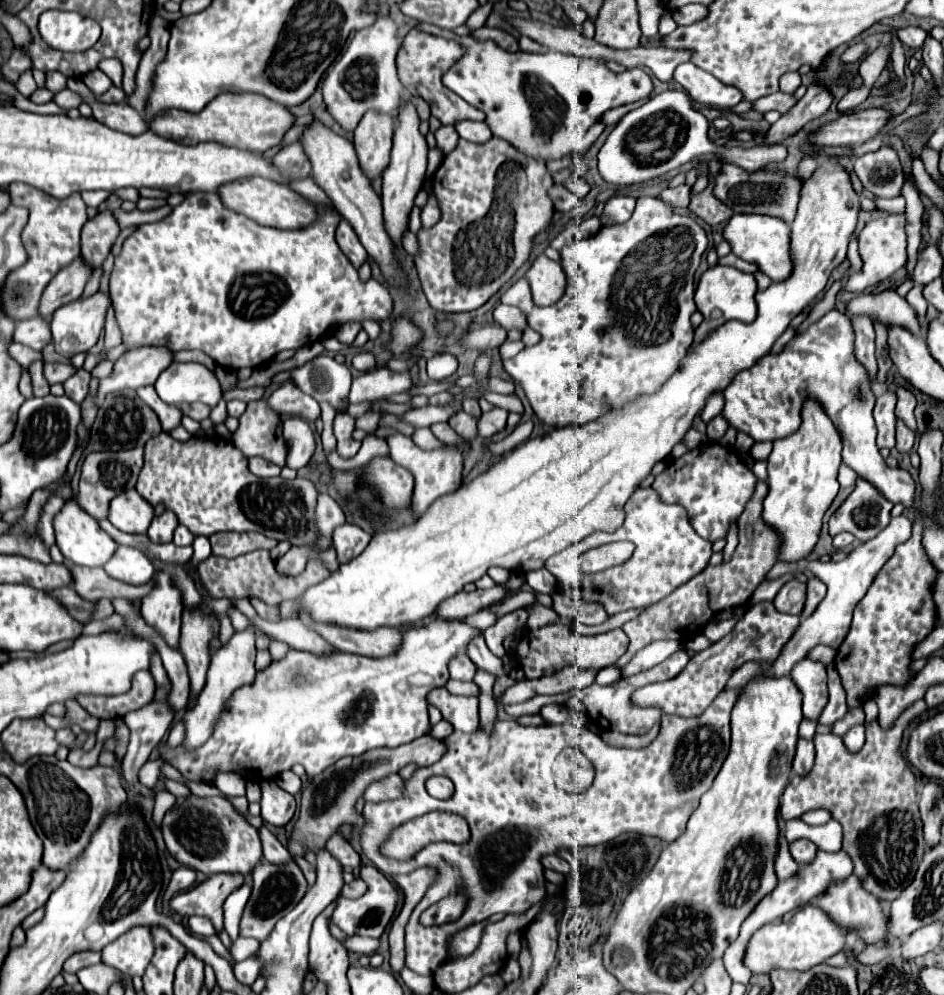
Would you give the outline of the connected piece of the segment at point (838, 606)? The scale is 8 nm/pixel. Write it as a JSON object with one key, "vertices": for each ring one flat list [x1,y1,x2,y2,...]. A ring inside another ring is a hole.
{"vertices":[[899,516,899,518,891,518,891,524,879,532,873,540,869,542,862,543,861,546,855,548,845,560,839,560,839,562,813,562,807,559,800,560,799,562,787,563,787,562,777,562,767,578,779,578,788,572,797,571,804,572,809,570,821,578,827,586,827,596,821,600,821,604,817,606,817,610,805,618,797,632,793,634,793,638,787,642,785,650,781,652,781,658,777,658,777,662,773,662,765,674,769,676,787,676,789,670,793,668,793,662,799,662,801,658,807,656,807,652,817,646,817,644,825,644,825,646,831,646,833,650,837,650,843,642,843,638,847,636,849,632,849,626,851,626,851,614,853,614,853,608,857,606,857,602,863,598,863,594,867,592,867,588,871,586,873,578,877,576,877,572,881,570,881,566,893,556,895,548,899,544,903,544,911,534,911,520,905,518,905,516]]}

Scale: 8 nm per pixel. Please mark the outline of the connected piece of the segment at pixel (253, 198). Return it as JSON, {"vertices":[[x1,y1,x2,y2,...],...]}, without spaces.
{"vertices":[[243,178,237,182,229,182,219,188,219,196,221,196,221,202,229,210,243,214,243,216,255,220,257,224,271,226,271,228,283,228,283,230,305,228,317,216,313,204,307,198,293,192,287,184,277,184,267,178]]}

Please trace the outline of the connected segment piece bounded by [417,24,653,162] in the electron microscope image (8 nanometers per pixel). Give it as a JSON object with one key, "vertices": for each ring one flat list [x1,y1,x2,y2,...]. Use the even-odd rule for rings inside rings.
{"vertices":[[417,24,417,28,461,44,465,52,447,70,443,84,459,94,465,102,485,112,485,122,493,136,541,162,561,160,569,154,581,156,583,136,595,122,601,120,603,112,645,100,653,90,651,78,641,68,615,74,601,58,595,60,561,52,535,54,521,50,509,54,489,40,457,36,431,24]]}

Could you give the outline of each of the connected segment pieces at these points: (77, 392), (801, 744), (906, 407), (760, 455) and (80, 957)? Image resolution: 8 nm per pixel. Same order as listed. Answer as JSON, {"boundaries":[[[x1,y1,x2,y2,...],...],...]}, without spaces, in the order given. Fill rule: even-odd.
{"boundaries":[[[79,368,69,380,63,382,65,386,65,396,69,396,73,402,81,404,89,392,89,380,91,380,91,374,83,368]],[[799,738,797,740,797,752,795,752,795,760,793,760,793,772,805,776,815,760,815,746,811,740]],[[895,386,897,390,897,410,895,414,909,424,911,430,915,430,915,416,913,416,913,410,915,410,915,404,917,404,917,398,913,396,913,392,909,392,907,388,903,386]],[[757,442,757,444,753,444,753,448,751,448,751,456,753,456,755,460,767,460,769,454,771,454,771,444,769,444,769,442]],[[89,950,89,952,77,952,77,954,73,954,71,958,67,958,67,962,63,964,63,972,75,974,75,972,79,972,81,968,93,966,93,964,97,964,97,962,101,962,101,954,99,954,99,952,93,952,93,950]]]}

